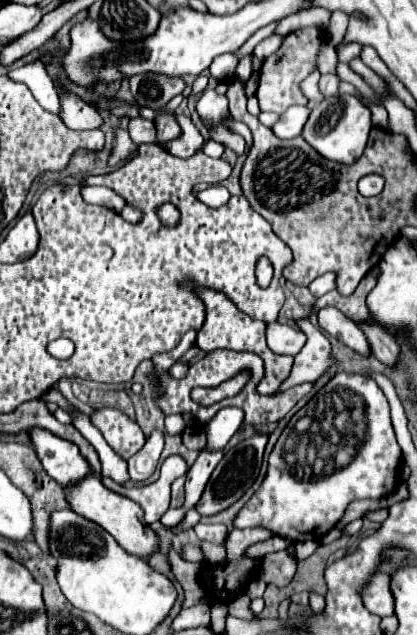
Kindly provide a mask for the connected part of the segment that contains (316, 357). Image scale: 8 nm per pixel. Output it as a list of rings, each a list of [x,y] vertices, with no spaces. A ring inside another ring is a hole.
[[[298,320],[300,330],[308,336],[308,344],[302,348],[300,354],[296,354],[296,362],[292,368],[292,374],[288,380],[280,386],[280,390],[286,390],[290,386],[318,380],[324,372],[334,368],[338,360],[332,356],[330,340],[324,336],[320,328],[316,328],[310,320]],[[330,348],[330,356],[324,356],[324,350]]]

